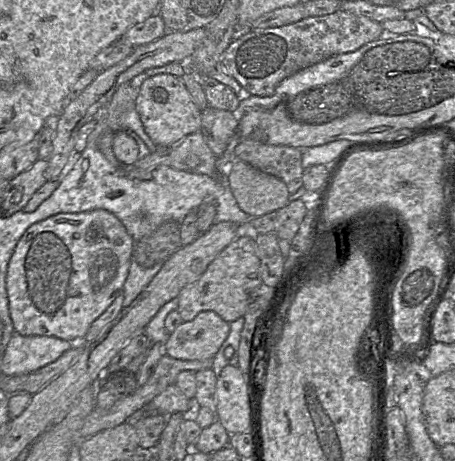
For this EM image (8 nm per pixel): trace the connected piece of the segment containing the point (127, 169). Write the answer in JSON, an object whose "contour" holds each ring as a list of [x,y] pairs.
{"contour":[[[201,131],[186,136],[175,145],[159,147],[132,165],[120,167],[123,167],[124,176],[127,178],[149,180],[152,172],[160,166],[221,177],[217,174],[217,157],[208,147]]]}

